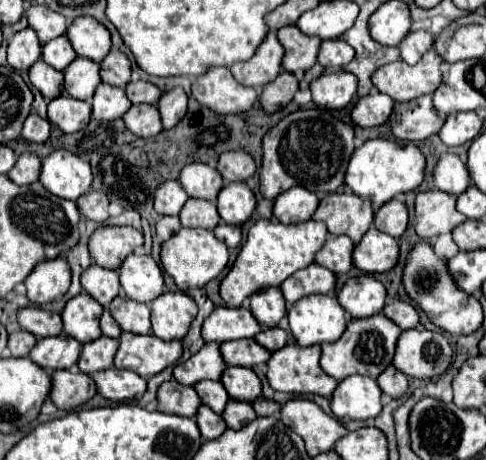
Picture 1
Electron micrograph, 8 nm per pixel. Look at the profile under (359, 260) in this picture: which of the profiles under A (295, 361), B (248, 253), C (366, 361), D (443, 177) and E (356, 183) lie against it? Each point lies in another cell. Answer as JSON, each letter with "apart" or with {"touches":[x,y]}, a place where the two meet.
{"A":"apart","B":"apart","C":"apart","D":"apart","E":"apart"}

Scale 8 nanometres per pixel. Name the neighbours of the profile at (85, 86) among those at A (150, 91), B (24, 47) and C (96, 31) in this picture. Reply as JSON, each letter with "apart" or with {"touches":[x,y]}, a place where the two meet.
{"A":"apart","B":"apart","C":{"touches":[89,59]}}

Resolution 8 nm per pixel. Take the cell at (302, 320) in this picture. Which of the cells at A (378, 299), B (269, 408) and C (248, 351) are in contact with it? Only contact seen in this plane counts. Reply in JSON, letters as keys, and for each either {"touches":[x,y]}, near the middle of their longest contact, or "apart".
{"A":{"touches":[341,306]},"B":"apart","C":"apart"}

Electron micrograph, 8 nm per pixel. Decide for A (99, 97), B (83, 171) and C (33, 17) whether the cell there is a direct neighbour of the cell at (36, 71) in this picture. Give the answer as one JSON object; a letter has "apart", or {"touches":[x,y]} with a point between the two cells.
{"A":"apart","B":"apart","C":"apart"}

